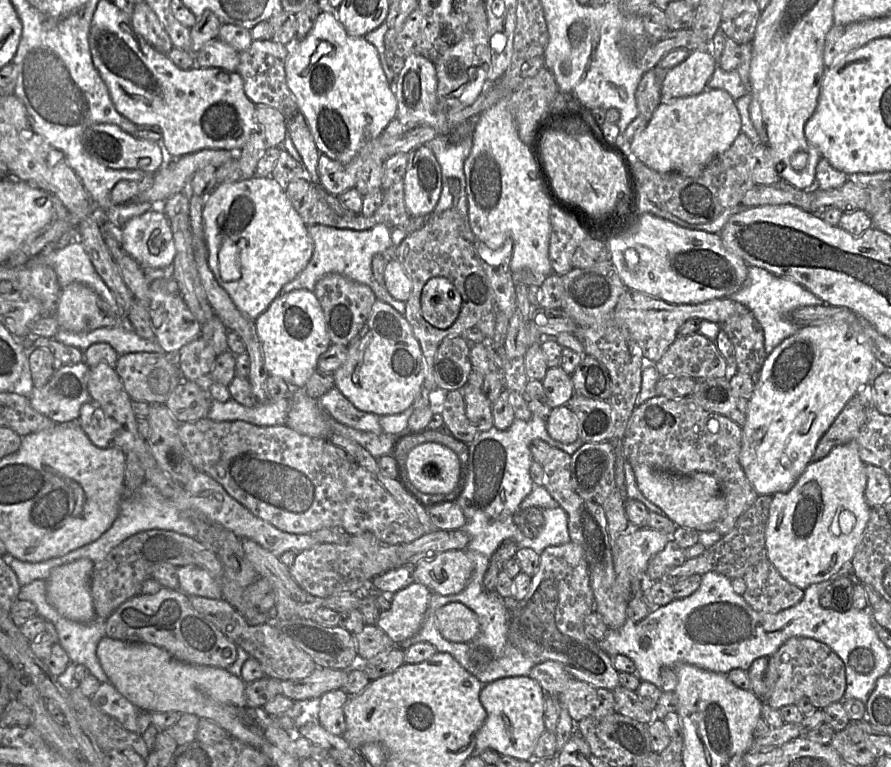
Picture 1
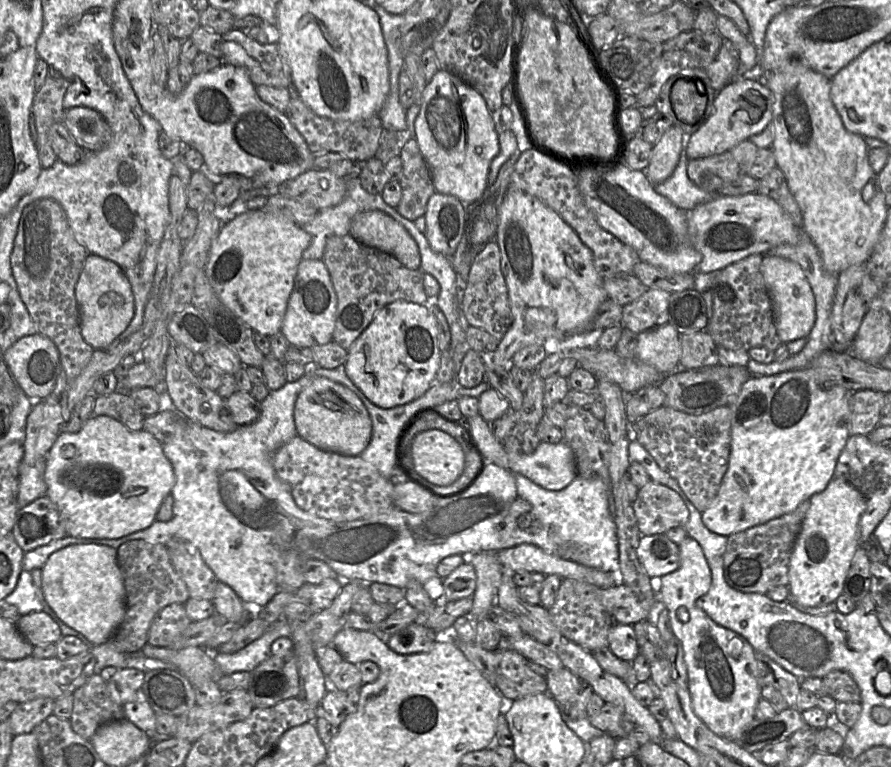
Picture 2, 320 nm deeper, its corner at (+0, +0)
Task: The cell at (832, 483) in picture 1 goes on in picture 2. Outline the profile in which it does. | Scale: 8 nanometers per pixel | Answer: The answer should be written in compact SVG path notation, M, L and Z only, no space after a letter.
M834 477L824 491L813 495L803 520L789 562L788 578L790 597L805 607L818 607L834 603L843 594L844 581L856 550L861 546L859 521L866 508L865 497L844 479Z

